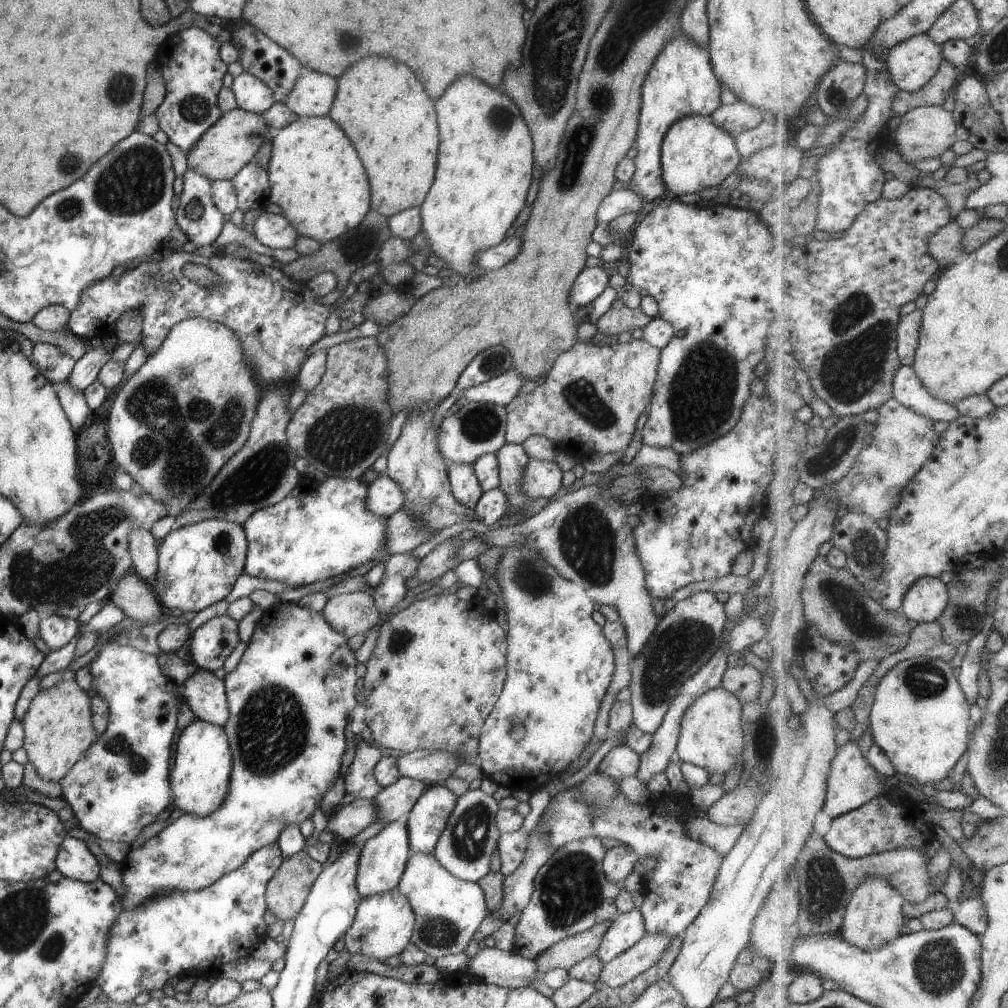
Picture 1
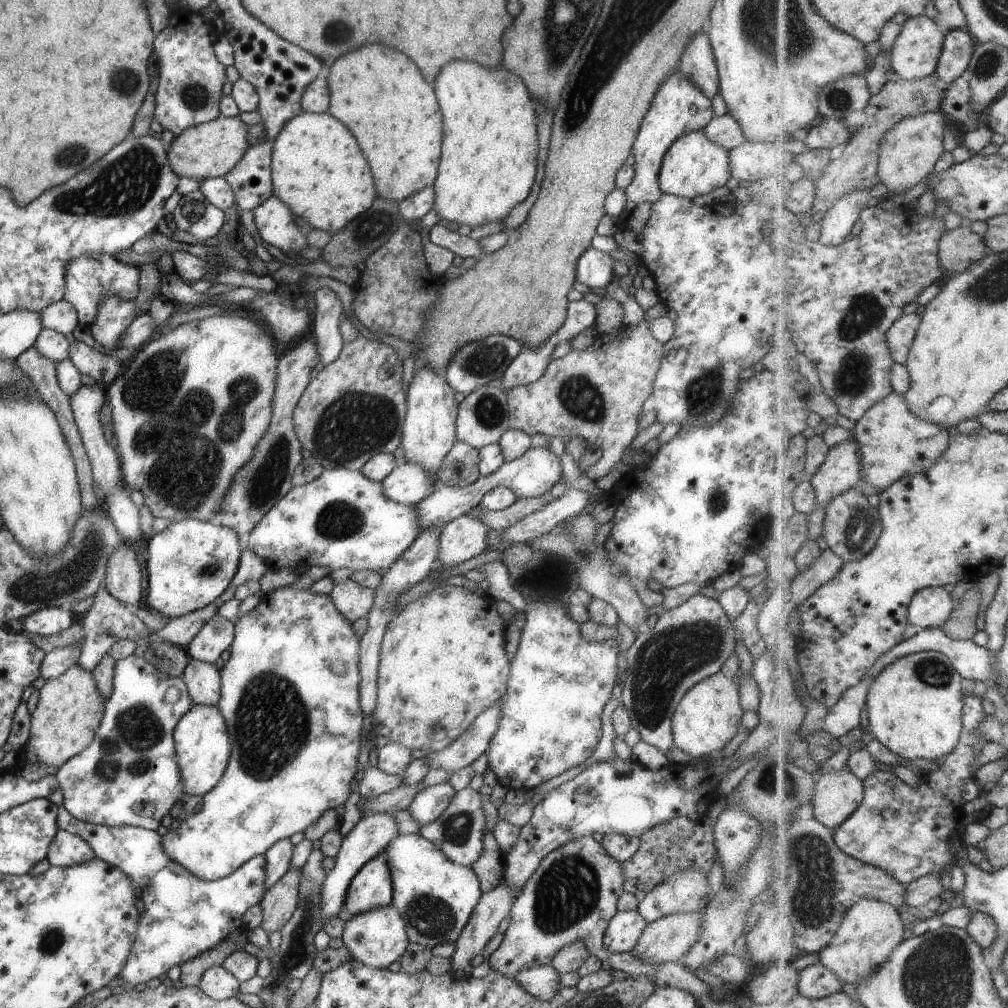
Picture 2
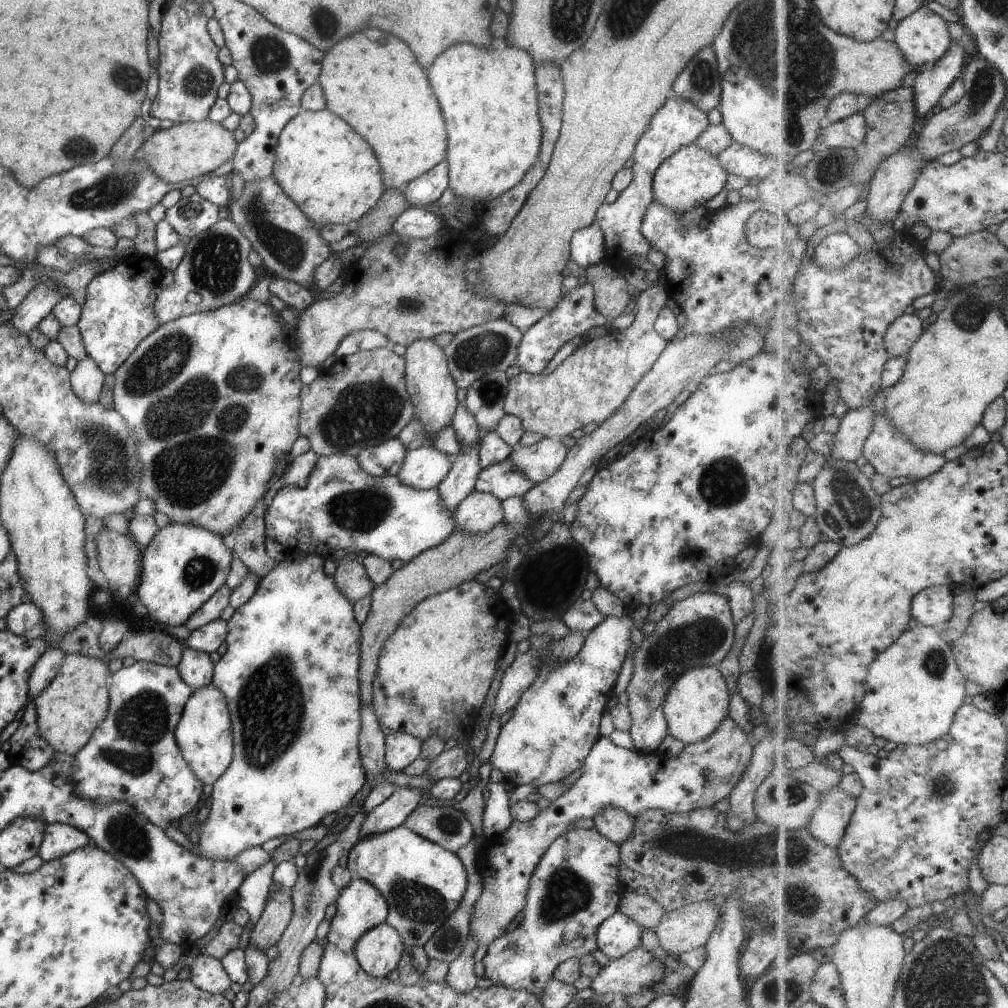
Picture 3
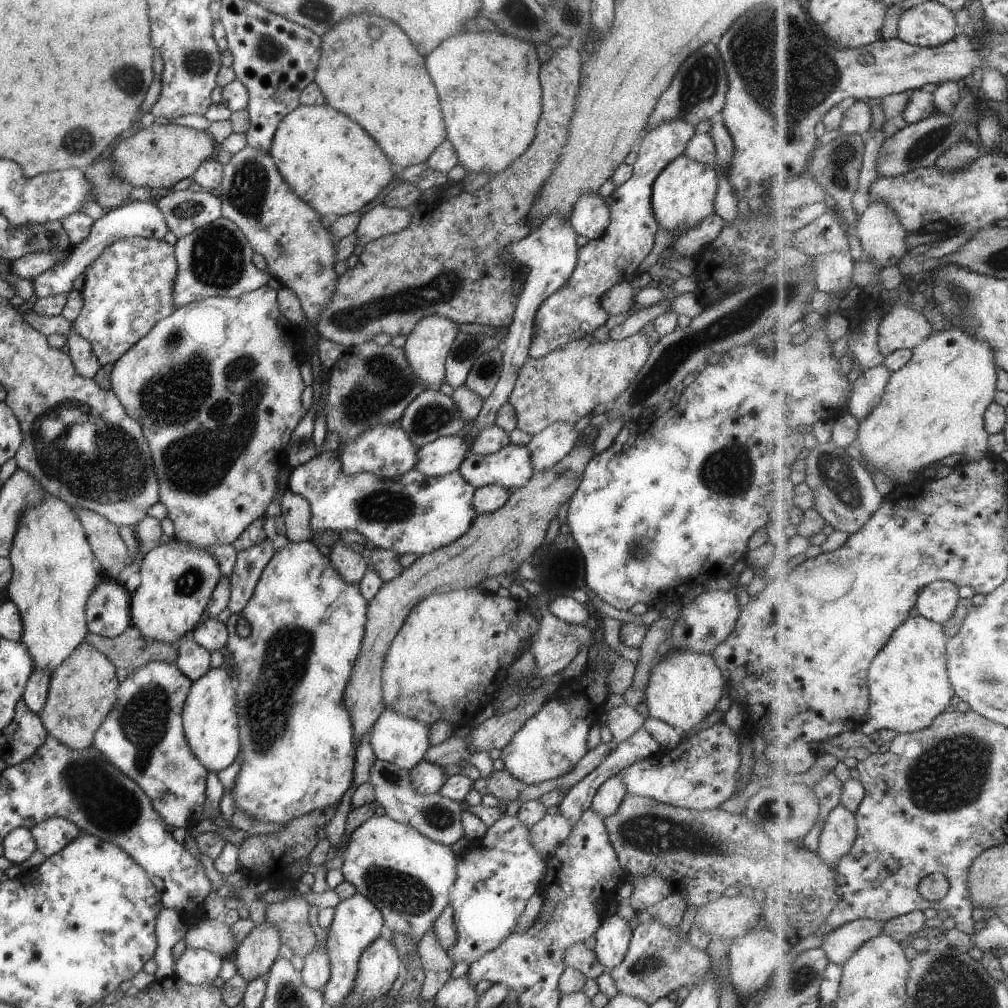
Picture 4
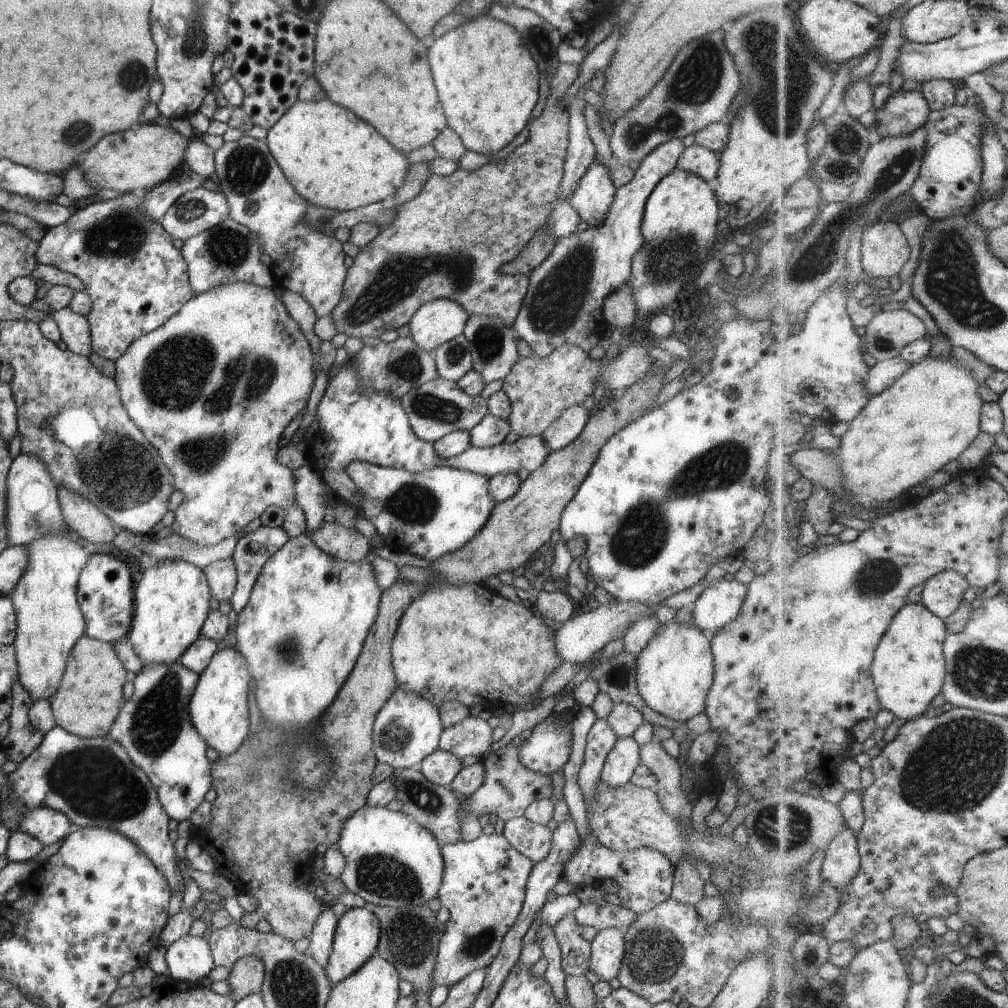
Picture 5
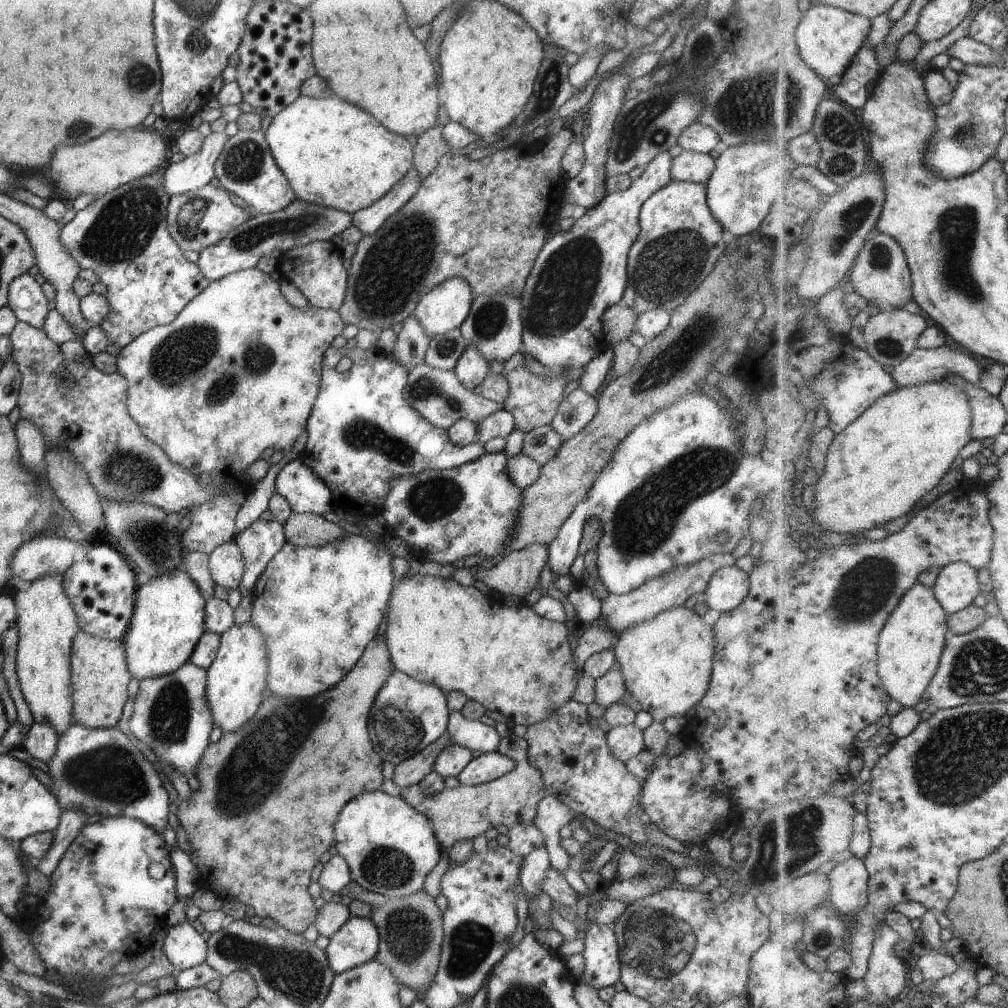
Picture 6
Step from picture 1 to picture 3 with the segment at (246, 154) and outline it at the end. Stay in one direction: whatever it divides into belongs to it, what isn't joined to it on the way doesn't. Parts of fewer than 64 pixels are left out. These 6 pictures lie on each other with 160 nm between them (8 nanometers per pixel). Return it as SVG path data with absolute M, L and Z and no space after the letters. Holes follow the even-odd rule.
M205 119L201 122L184 122L167 129L154 130L151 136L143 140L139 150L144 163L157 178L166 183L179 184L215 170L219 164L233 156L236 144L232 131Z

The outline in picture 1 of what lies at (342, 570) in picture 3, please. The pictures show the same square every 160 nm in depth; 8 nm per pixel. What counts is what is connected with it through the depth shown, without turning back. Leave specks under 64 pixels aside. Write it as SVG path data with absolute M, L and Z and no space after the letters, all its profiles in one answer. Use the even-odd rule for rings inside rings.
M365 591L329 597L322 615L332 629L346 636L346 640L353 635L364 635L373 623L381 620L372 596Z

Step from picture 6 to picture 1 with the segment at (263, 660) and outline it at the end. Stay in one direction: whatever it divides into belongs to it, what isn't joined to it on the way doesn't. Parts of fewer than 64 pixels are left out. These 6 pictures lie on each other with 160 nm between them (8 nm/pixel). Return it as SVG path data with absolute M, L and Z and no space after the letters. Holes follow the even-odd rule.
M194 717L177 738L175 760L168 776L174 808L198 817L213 812L226 795L231 765L231 751L223 727Z

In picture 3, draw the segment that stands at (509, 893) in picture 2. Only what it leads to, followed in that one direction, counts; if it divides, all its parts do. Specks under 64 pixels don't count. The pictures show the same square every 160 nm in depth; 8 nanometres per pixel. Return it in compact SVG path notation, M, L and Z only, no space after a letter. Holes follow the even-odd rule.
M470 936L466 938L465 944L459 953L452 961L449 962L449 968L445 975L444 981L455 992L466 993L475 987L475 981L478 979L473 970L473 952L477 948L475 941Z

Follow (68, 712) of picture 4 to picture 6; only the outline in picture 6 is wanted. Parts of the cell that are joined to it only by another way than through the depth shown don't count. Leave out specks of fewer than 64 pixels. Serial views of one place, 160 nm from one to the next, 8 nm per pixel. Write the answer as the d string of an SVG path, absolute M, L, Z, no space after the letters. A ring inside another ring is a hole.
M78 631L70 655L71 720L83 728L113 728L122 714L131 676L125 665L124 650L115 640L99 639Z

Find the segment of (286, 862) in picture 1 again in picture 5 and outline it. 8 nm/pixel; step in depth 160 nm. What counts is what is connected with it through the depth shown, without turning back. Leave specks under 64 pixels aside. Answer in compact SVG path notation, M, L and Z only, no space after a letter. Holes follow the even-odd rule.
M255 955L238 958L230 966L229 974L225 978L230 988L228 997L237 1002L248 994L259 992L263 975L264 968L261 959Z

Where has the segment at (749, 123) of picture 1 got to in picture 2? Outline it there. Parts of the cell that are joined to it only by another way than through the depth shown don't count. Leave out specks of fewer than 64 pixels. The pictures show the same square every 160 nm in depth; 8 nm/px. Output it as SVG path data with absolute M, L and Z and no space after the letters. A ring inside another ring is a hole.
M727 112L721 116L713 116L701 131L707 140L726 151L739 146L745 140L739 123L733 120Z

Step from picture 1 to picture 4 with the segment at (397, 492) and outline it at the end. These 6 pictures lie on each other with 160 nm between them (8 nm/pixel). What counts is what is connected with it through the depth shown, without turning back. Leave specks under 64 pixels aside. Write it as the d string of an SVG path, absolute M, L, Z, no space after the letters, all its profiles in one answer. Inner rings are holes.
M445 435L422 446L414 468L424 475L439 476L455 471L466 456L464 437Z

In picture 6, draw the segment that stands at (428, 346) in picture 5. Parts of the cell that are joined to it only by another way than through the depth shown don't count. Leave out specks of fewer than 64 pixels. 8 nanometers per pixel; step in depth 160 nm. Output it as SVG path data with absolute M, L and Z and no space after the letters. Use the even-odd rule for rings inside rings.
M453 276L431 288L417 302L412 316L421 324L427 338L433 338L458 329L469 313L471 302L471 290L467 282L459 280L459 276Z

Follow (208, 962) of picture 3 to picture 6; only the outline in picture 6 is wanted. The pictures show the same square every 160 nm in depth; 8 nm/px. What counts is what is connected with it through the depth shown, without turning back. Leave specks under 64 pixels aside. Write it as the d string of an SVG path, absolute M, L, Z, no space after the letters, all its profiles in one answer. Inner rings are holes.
M187 919L170 927L162 940L161 952L174 967L173 974L204 963L207 952L206 940Z

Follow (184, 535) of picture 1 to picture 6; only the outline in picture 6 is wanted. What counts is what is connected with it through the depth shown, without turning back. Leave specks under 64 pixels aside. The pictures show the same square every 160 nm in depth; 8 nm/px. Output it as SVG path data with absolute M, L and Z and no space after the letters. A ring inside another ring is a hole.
M183 568L153 576L145 584L136 588L133 615L125 635L121 639L125 646L125 665L129 675L137 681L143 678L155 678L155 676L163 676L163 674L174 672L181 664L187 663L187 658L191 656L197 640L204 632L204 608L205 595L199 591L195 582L189 578Z

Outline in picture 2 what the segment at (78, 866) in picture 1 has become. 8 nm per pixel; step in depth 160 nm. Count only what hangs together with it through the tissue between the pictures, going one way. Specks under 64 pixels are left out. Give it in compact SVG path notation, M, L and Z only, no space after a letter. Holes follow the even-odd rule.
M58 829L51 837L45 859L51 866L68 867L95 857L91 847L76 834Z

